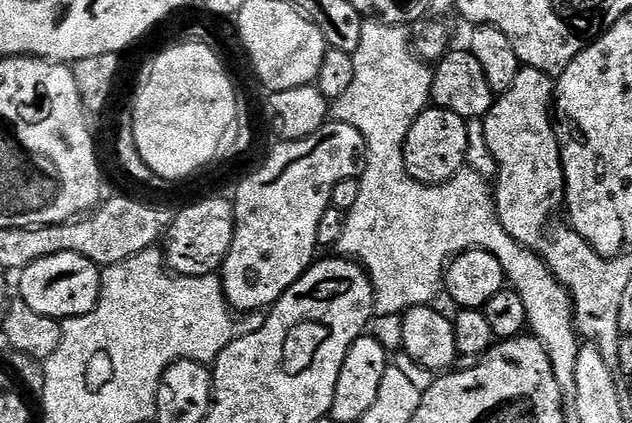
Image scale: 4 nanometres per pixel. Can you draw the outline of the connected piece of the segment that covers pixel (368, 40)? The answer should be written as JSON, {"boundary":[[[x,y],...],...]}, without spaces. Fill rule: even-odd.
{"boundary":[[[364,22],[362,41],[358,41],[358,49],[352,55],[354,81],[346,88],[346,93],[342,93],[342,97],[331,100],[330,103],[331,118],[337,123],[354,125],[354,129],[362,133],[362,141],[366,141],[364,170],[359,176],[358,201],[354,209],[346,213],[346,229],[342,229],[342,237],[336,242],[335,250],[343,258],[356,260],[370,277],[372,293],[376,297],[374,311],[379,316],[373,318],[370,334],[389,353],[399,352],[402,348],[400,316],[414,307],[427,307],[437,302],[436,298],[442,295],[444,272],[456,256],[463,251],[485,251],[498,257],[507,286],[522,297],[522,305],[526,305],[528,318],[527,330],[546,349],[550,365],[554,367],[554,377],[564,391],[565,400],[575,400],[576,370],[582,340],[576,333],[572,298],[536,252],[514,241],[510,233],[502,229],[502,221],[496,212],[496,196],[489,180],[477,172],[465,169],[445,183],[419,183],[414,181],[414,177],[410,177],[406,169],[404,142],[410,133],[410,125],[414,125],[425,107],[429,106],[433,72],[433,68],[417,55],[413,36],[408,36],[406,28],[407,26],[395,23]]]}

